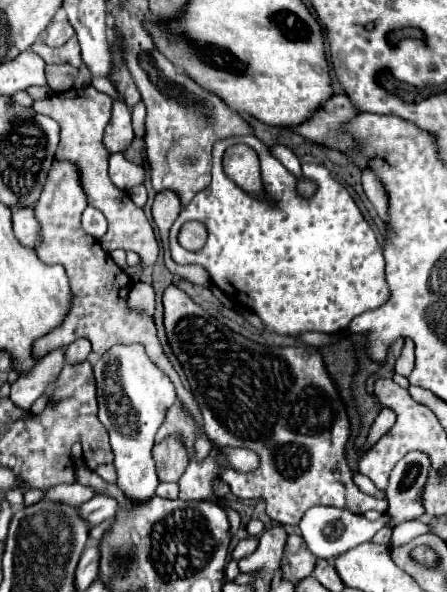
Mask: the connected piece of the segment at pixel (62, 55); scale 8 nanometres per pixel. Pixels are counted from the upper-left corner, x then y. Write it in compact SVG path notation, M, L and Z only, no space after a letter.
M73 36L65 45L57 47L57 49L47 49L45 53L45 61L47 63L67 63L77 67L81 63L81 53L79 53L79 43L76 36Z

